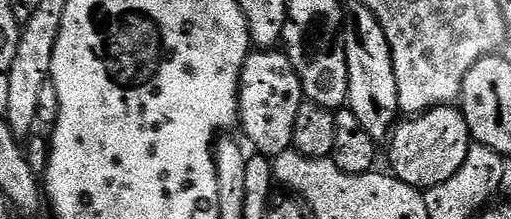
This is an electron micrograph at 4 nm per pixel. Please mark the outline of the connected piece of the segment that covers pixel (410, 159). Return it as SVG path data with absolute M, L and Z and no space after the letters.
M438 105L427 113L407 116L394 126L388 138L390 145L389 172L413 189L425 191L446 183L456 175L468 156L472 144L470 128L461 108L454 105Z

